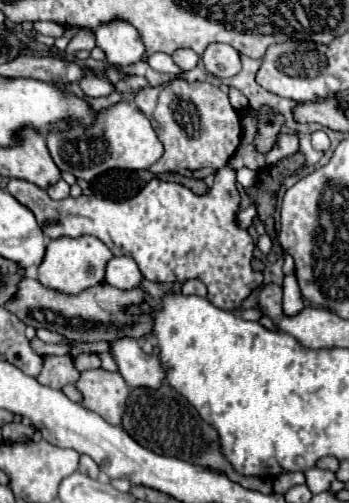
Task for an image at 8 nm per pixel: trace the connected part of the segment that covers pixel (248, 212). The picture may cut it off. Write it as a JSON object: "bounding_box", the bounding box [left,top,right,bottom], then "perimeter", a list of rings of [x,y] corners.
{"bounding_box":[238,203,256,229],"perimeter":[[[250,203],[246,209],[242,209],[242,211],[238,211],[238,225],[242,227],[242,229],[248,229],[250,225],[252,225],[252,219],[256,217],[256,207],[254,207],[254,203]]]}

